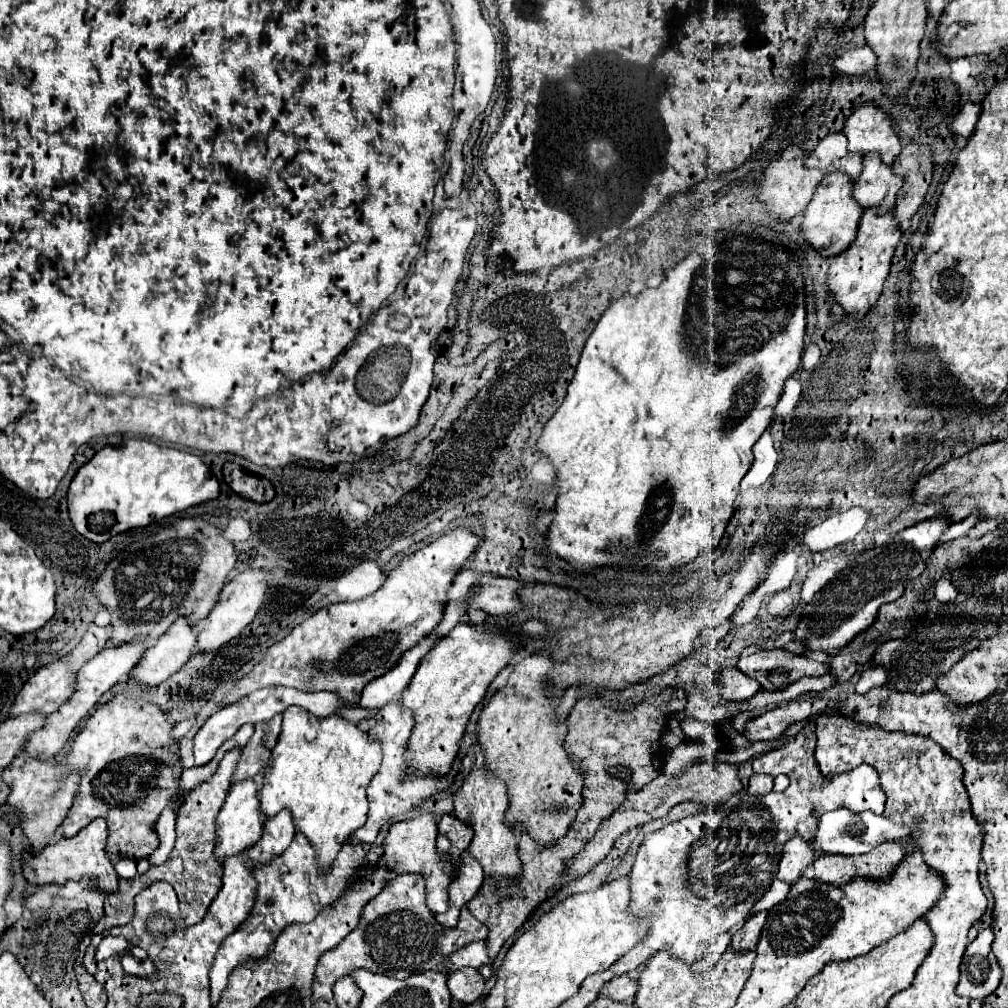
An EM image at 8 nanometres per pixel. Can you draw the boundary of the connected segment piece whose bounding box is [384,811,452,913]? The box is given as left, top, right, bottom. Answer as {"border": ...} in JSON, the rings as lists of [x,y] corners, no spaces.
{"border":[[[426,811],[414,819],[398,821],[390,825],[390,831],[384,839],[384,861],[394,873],[422,873],[428,879],[428,907],[432,913],[444,913],[448,909],[448,883],[452,881],[452,863],[446,855],[438,853],[436,847],[436,817]]]}

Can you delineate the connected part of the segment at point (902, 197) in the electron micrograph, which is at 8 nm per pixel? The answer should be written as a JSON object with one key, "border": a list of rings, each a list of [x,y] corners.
{"border":[[[910,141],[894,159],[892,169],[898,171],[898,175],[904,175],[906,179],[904,187],[898,191],[898,201],[894,207],[896,219],[902,225],[904,221],[910,221],[910,217],[920,209],[926,191],[932,183],[932,147],[920,141]]]}

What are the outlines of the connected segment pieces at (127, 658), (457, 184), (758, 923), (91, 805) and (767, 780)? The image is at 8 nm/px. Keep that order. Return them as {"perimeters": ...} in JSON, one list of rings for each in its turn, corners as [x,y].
{"perimeters":[[[[136,639],[130,643],[122,643],[122,645],[110,645],[108,649],[100,651],[94,659],[90,659],[80,671],[78,671],[78,683],[76,683],[76,693],[58,709],[48,717],[48,723],[44,725],[44,729],[34,731],[32,739],[28,739],[26,743],[26,751],[30,755],[36,755],[38,759],[50,759],[52,755],[56,755],[68,741],[68,737],[72,735],[72,731],[80,725],[82,719],[88,717],[88,713],[98,705],[98,699],[112,689],[118,681],[124,681],[128,677],[128,673],[138,665],[138,661],[142,659],[144,651],[148,649],[144,639]]],[[[454,141],[450,147],[450,169],[448,175],[444,177],[444,193],[446,197],[454,197],[458,191],[462,191],[464,185],[464,163],[462,163],[462,153],[460,153],[460,141]]],[[[754,913],[742,929],[738,929],[732,937],[732,945],[736,951],[748,951],[748,949],[754,949],[758,939],[760,939],[760,933],[762,933],[762,927],[766,923],[766,913]]],[[[116,695],[112,701],[106,705],[98,705],[94,715],[86,721],[84,729],[76,735],[72,749],[66,757],[66,765],[70,769],[80,769],[82,771],[82,781],[80,789],[76,793],[76,799],[72,803],[72,809],[68,811],[62,829],[64,837],[76,835],[80,829],[84,829],[90,821],[96,817],[106,819],[108,823],[108,853],[112,855],[112,861],[118,861],[122,857],[128,859],[142,859],[150,855],[158,845],[158,835],[154,831],[154,823],[158,815],[166,809],[172,807],[174,811],[180,809],[184,793],[180,789],[180,775],[182,775],[182,761],[174,753],[174,723],[170,723],[170,717],[166,711],[162,711],[158,705],[138,699],[138,697],[126,697],[126,695]]],[[[754,773],[754,775],[750,777],[748,793],[752,793],[752,795],[762,795],[762,793],[770,793],[772,789],[774,789],[774,777],[772,777],[772,775]]]]}

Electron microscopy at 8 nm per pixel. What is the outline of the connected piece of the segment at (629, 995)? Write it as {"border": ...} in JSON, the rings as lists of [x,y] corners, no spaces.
{"border":[[[620,975],[616,979],[612,979],[606,987],[604,987],[604,995],[616,999],[616,1001],[632,1001],[636,997],[638,991],[638,979],[632,979],[628,975]]]}

